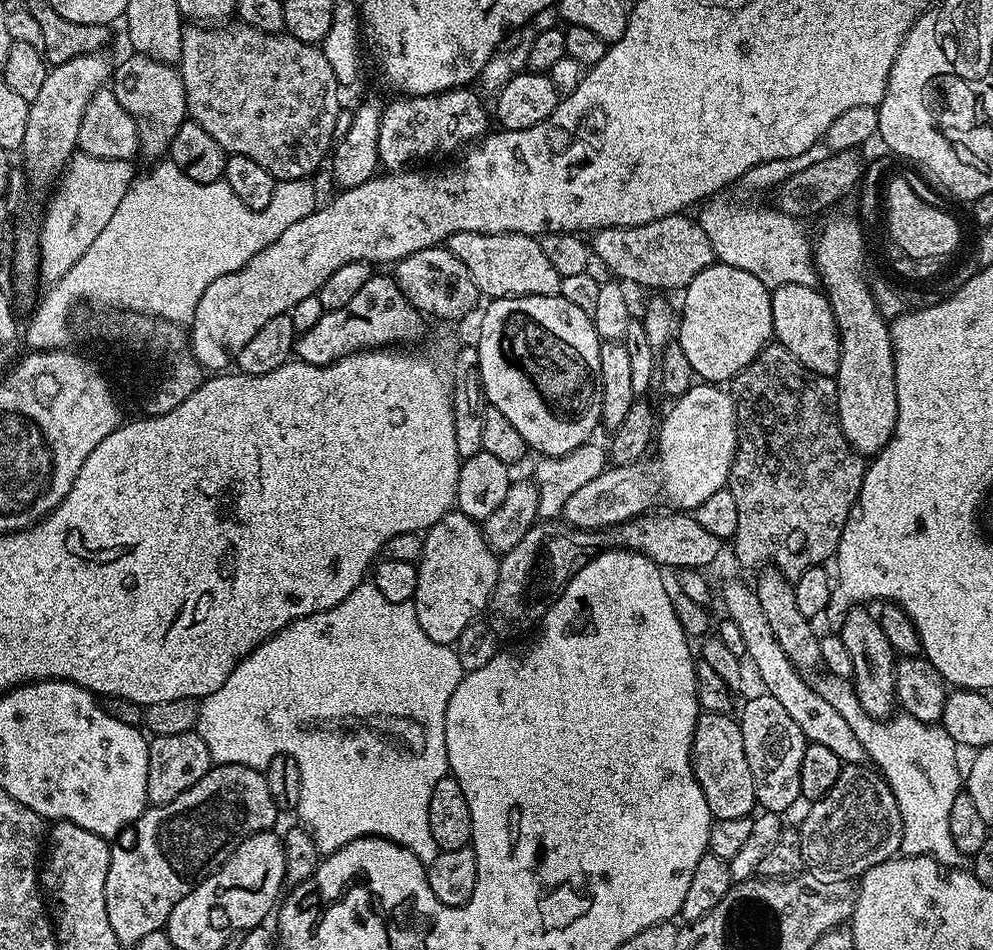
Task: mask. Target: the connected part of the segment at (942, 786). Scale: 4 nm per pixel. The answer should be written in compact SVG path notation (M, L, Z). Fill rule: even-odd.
M824 674L820 681L815 681L814 687L818 694L822 694L822 698L826 698L826 702L830 702L830 706L834 706L834 710L838 710L838 714L842 714L842 718L846 718L858 742L862 742L868 760L892 787L904 823L900 852L905 856L932 856L947 868L971 869L973 857L963 856L954 846L954 838L950 838L950 810L954 806L954 798L962 791L962 768L960 772L960 760L956 757L958 745L952 741L950 734L946 734L943 726L923 724L913 716L893 714L887 718L877 718L866 714L858 702L855 687L843 676Z

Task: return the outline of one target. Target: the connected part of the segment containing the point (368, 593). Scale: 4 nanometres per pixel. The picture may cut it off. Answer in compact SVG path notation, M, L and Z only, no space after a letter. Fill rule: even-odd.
M371 582L358 585L338 606L330 606L330 610L315 612L309 616L295 620L281 630L275 632L266 642L259 644L251 654L245 656L236 669L210 695L199 701L200 713L195 731L200 733L202 742L206 742L206 750L210 750L213 765L229 763L228 744L256 744L256 752L263 758L289 756L298 762L298 774L302 774L302 794L298 794L298 806L295 815L300 815L299 823L307 828L322 854L337 852L344 844L354 842L363 836L380 836L384 840L393 840L401 849L412 851L411 855L427 866L438 858L441 852L438 842L434 842L434 834L430 834L430 794L434 794L434 786L443 776L449 775L448 751L446 750L446 706L450 702L450 694L458 690L458 682L465 678L462 662L458 662L458 654L451 644L439 644L434 638L426 635L426 630L418 626L418 614L415 603L386 602L382 594Z

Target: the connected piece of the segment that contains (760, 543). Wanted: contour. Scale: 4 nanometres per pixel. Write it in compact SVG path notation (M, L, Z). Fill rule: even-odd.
M775 342L765 344L758 355L737 373L730 386L732 386L730 395L736 402L736 453L732 459L732 469L728 475L726 487L730 490L730 494L734 494L734 502L738 509L738 530L732 535L730 547L736 551L736 560L742 567L759 569L761 566L771 565L782 575L788 577L789 581L795 582L806 570L823 565L835 557L836 547L842 538L842 530L846 526L853 506L860 498L866 460L848 444L846 434L840 425L835 379L822 372L811 372L781 344Z

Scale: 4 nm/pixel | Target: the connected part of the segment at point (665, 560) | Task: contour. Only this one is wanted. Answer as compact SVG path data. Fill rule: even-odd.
M667 510L661 516L641 514L631 520L615 524L612 528L589 530L574 528L556 520L544 520L533 524L522 542L514 550L499 557L498 582L492 591L490 601L490 623L497 637L516 636L527 628L535 629L560 597L565 586L582 566L598 552L623 550L637 552L650 558L661 569L704 570L720 556L722 542L698 526L695 515L684 510Z

